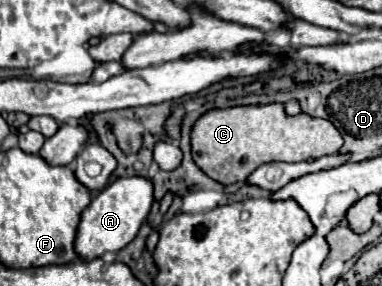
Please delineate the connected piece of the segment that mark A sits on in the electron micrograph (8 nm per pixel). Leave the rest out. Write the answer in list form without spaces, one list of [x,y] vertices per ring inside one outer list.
[[[118,177],[110,185],[106,185],[92,203],[84,209],[82,221],[78,225],[78,237],[74,243],[76,253],[84,261],[92,261],[102,257],[106,251],[120,251],[126,247],[146,221],[154,203],[154,187],[152,181],[146,177]]]

